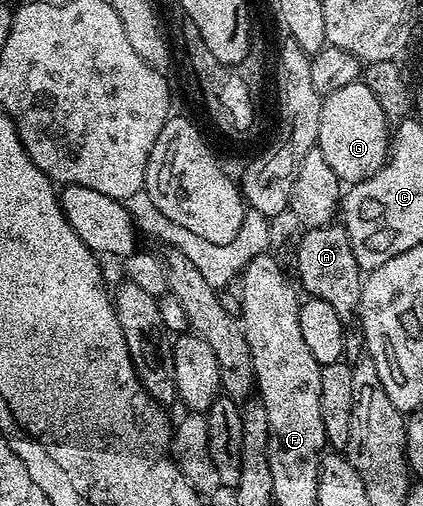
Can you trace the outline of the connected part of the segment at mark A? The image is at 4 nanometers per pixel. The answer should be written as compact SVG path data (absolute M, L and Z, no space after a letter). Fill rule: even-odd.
M332 223L323 227L308 228L297 245L295 265L301 281L300 286L308 296L321 299L335 308L335 313L343 322L344 353L346 362L354 363L364 358L365 338L363 337L361 301L363 272L355 261L350 239L344 226Z

